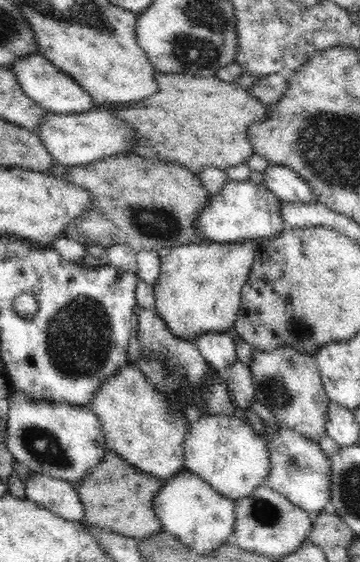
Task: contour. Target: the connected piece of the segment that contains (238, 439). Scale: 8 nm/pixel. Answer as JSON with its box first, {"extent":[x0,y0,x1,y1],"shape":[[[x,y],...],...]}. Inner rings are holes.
{"extent":[184,414,270,500],"shape":[[[219,414],[193,420],[185,437],[184,452],[185,470],[195,473],[231,500],[252,495],[269,477],[270,449],[265,438],[237,416]]]}

